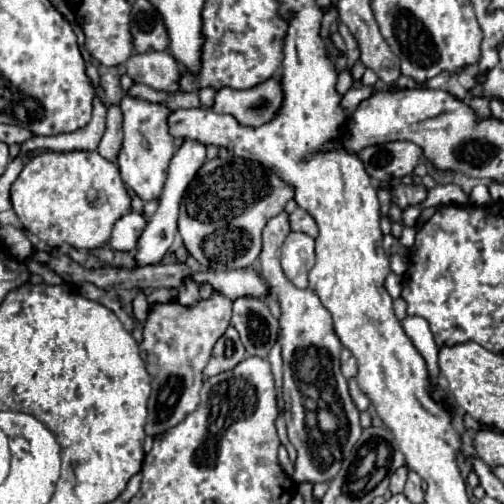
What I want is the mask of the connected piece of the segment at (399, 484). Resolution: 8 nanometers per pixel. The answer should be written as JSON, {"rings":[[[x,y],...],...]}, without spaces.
{"rings":[[[399,468],[393,476],[391,476],[391,494],[399,494],[403,492],[403,486],[405,486],[405,480],[407,480],[407,468]]]}

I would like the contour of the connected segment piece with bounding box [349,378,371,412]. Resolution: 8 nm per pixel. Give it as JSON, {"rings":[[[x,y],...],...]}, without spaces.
{"rings":[[[351,378],[349,380],[349,392],[351,392],[351,398],[353,398],[353,402],[355,402],[355,406],[361,410],[361,412],[365,412],[367,408],[369,408],[369,398],[367,398],[367,394],[357,386],[357,380],[355,378]]]}

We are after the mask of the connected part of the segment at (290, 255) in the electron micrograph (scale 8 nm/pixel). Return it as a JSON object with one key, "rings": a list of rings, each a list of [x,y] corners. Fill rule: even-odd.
{"rings":[[[291,232],[281,250],[281,268],[285,276],[297,286],[307,288],[307,274],[315,264],[313,238],[305,232]]]}

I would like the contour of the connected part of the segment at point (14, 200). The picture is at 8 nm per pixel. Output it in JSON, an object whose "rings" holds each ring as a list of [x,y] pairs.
{"rings":[[[43,152],[25,164],[11,186],[11,204],[19,222],[51,248],[71,244],[79,250],[105,246],[113,224],[131,210],[119,168],[115,162],[93,152]]]}

